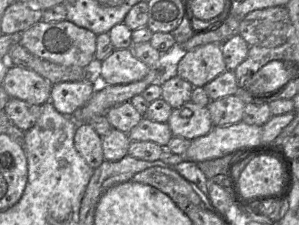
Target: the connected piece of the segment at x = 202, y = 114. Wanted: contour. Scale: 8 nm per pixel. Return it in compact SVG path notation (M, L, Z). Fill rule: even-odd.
M191 100L172 110L167 121L173 136L183 137L188 140L206 135L213 127L207 106L200 106Z

